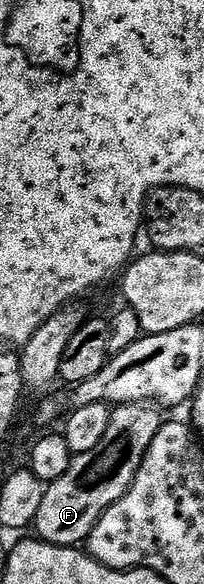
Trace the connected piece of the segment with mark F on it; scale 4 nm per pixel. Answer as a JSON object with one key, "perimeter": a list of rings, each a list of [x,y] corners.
{"perimeter":[[[134,402],[117,406],[110,414],[107,433],[90,451],[77,454],[78,465],[68,467],[70,477],[60,475],[45,486],[40,509],[34,516],[37,536],[49,545],[78,547],[87,540],[102,513],[117,506],[134,480],[138,464],[146,453],[154,432],[162,424],[160,412],[149,402]]]}

